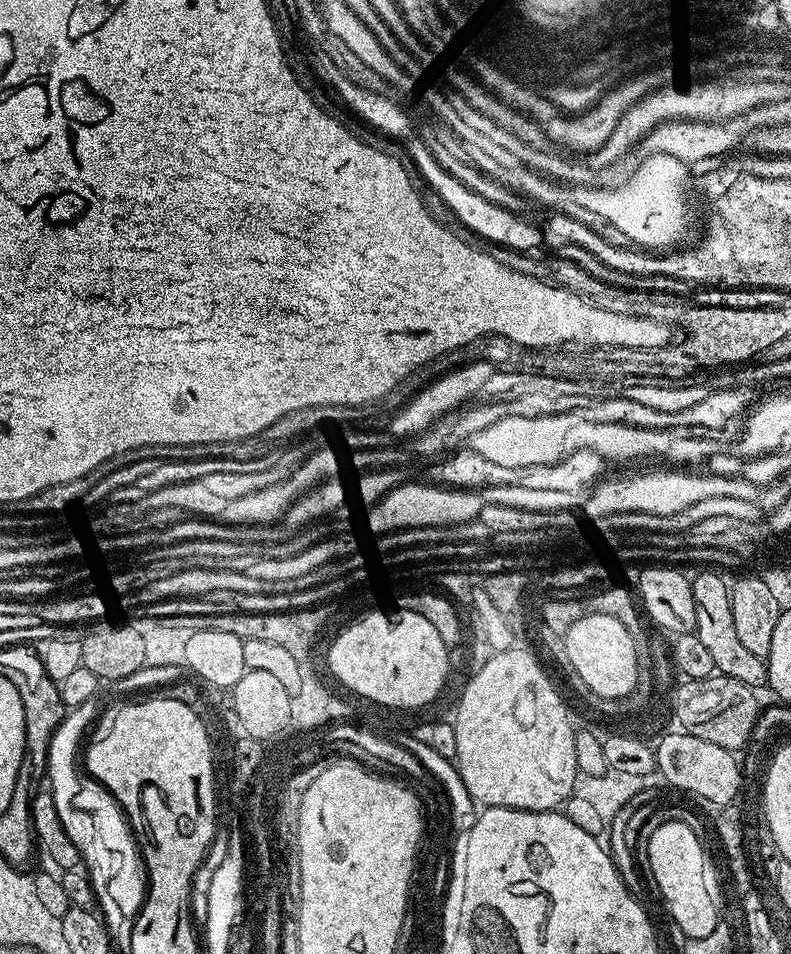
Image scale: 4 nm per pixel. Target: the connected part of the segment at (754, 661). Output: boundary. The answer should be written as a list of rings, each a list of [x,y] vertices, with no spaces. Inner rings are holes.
[[[700,572],[691,577],[694,598],[694,611],[697,619],[695,635],[702,640],[709,652],[715,671],[729,676],[753,690],[763,689],[768,682],[768,666],[765,657],[750,654],[746,645],[738,638],[734,630],[733,593],[728,592],[728,584],[716,572]]]

